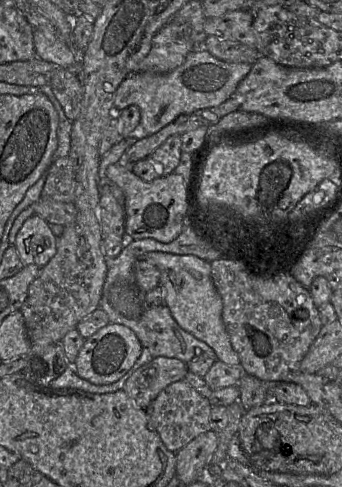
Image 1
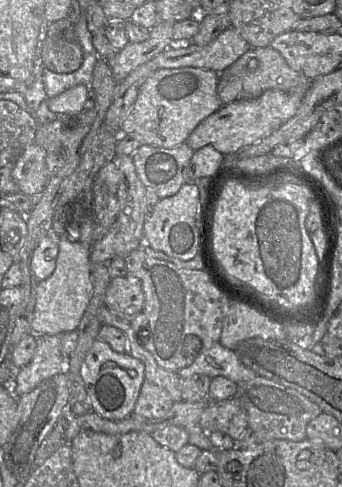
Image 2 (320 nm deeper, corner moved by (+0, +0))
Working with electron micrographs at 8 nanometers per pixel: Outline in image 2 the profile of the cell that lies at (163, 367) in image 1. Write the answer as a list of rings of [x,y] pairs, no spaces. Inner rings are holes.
[[[145,379],[132,415],[148,419],[160,418],[173,404],[173,399],[164,388]]]

